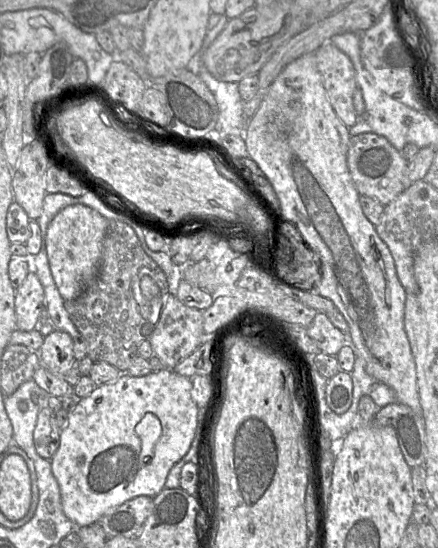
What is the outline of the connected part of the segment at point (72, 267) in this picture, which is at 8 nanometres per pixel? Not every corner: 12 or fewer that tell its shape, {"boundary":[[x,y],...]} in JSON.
{"boundary":[[85,205],[68,206],[45,237],[65,302],[95,277],[107,226]]}

